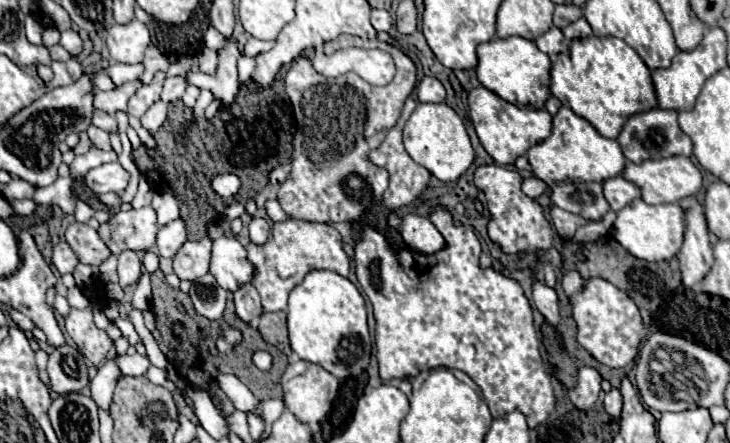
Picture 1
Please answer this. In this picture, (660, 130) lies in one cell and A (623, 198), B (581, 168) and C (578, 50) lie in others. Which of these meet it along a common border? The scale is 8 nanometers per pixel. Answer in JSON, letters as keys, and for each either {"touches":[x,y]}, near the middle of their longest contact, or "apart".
{"A":"apart","B":{"touches":[621,150]},"C":{"touches":[633,115]}}

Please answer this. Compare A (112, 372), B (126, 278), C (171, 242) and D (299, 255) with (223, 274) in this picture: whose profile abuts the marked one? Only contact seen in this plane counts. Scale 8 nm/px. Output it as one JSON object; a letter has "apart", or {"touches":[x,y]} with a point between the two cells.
{"A":"apart","B":"apart","C":"apart","D":{"touches":[250,263]}}

